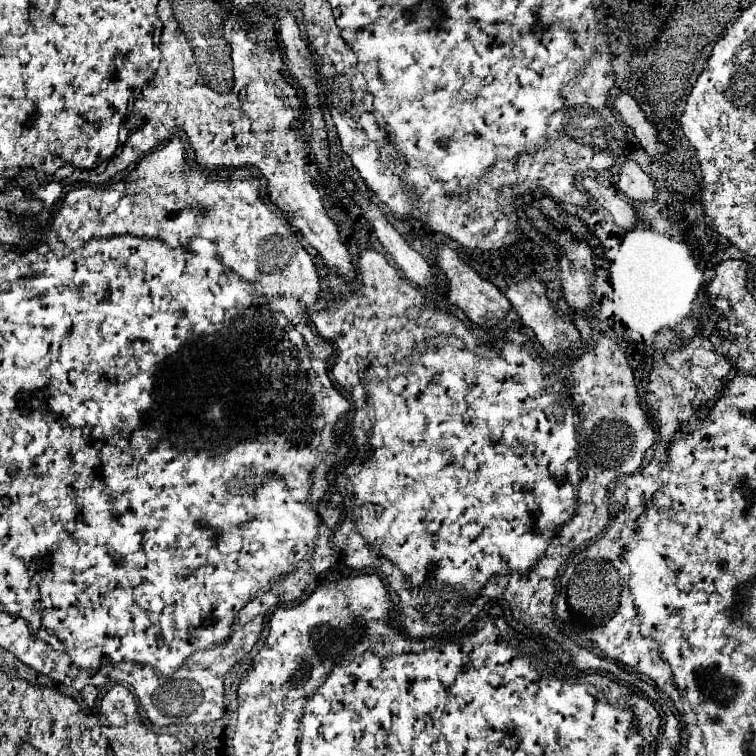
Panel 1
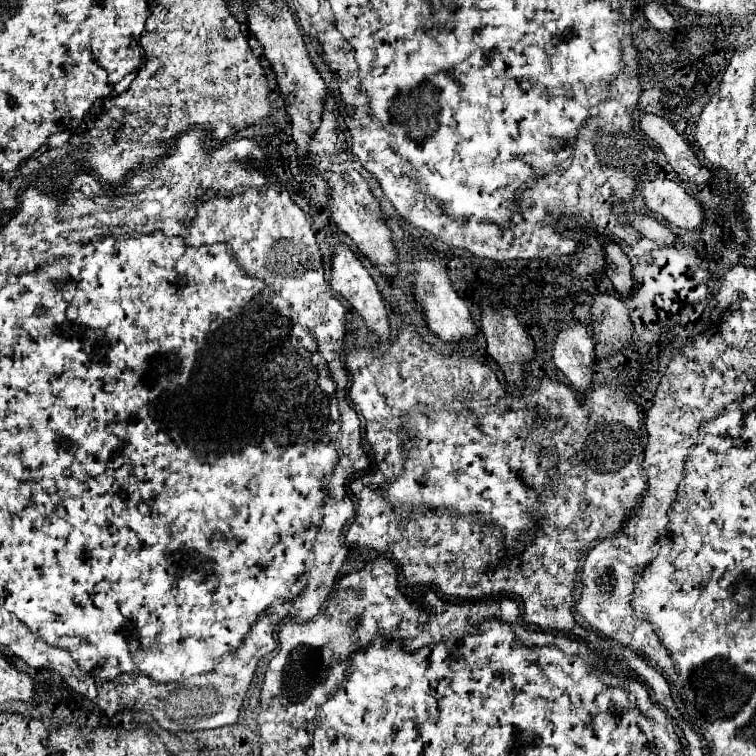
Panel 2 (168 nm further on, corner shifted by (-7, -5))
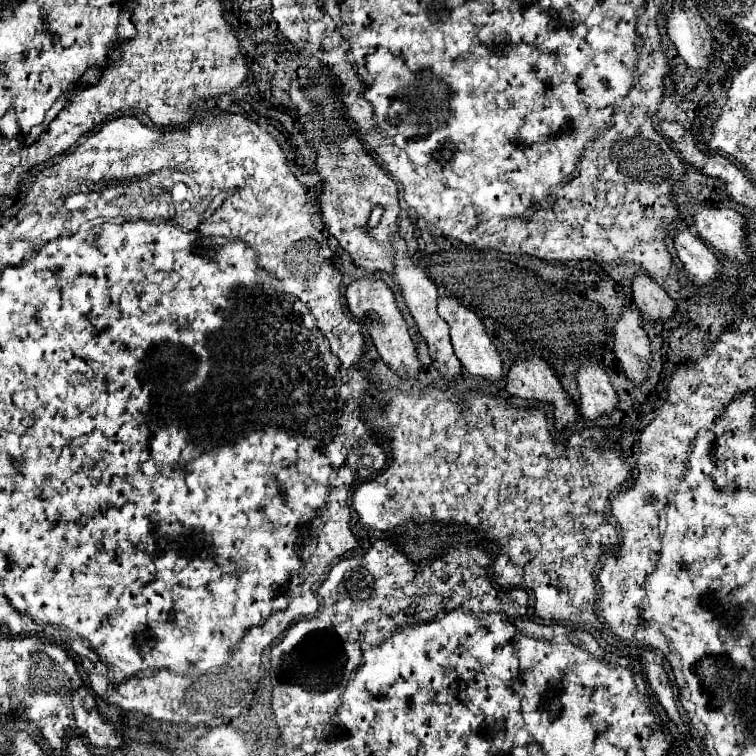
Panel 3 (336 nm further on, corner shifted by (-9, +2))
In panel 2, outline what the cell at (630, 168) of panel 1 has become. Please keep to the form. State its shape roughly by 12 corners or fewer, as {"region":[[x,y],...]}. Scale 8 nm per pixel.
{"region":[[654,180],[644,204],[672,226],[700,230],[704,212],[682,184]]}

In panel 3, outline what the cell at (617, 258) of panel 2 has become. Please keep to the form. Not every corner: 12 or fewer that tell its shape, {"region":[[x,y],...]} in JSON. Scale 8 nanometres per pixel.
{"region":[[644,273],[632,279],[632,299],[646,321],[670,319],[676,307]]}

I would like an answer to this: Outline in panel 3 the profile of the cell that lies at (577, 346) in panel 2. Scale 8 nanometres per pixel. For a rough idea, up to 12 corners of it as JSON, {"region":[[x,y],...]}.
{"region":[[586,359],[576,371],[580,413],[596,419],[616,407],[604,367]]}

